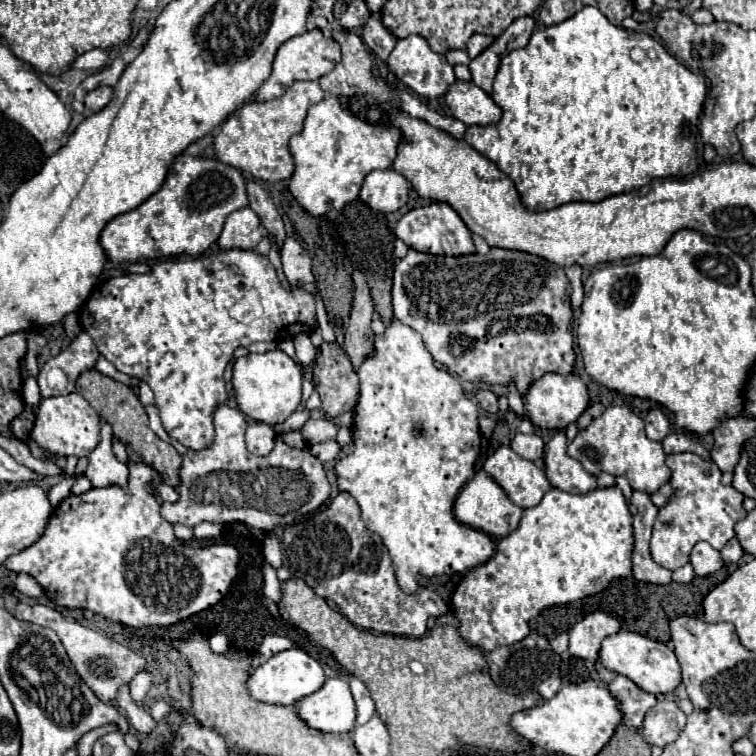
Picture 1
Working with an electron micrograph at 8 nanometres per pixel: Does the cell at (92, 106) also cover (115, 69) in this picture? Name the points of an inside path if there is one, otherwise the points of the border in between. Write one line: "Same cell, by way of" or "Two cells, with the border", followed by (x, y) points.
Two cells, with the border (83, 94), (92, 92), (93, 90), (95, 90), (95, 88), (99, 88), (99, 86), (112, 87)

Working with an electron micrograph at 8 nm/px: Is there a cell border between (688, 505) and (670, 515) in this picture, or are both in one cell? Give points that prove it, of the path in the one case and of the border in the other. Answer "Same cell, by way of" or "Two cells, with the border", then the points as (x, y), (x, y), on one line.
Same cell, by way of (678, 510)

